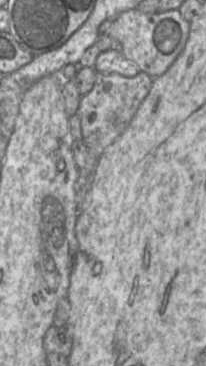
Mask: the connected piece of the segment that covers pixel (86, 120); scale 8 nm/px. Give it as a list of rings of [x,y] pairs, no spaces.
[[[96,71],[94,86],[89,93],[81,97],[76,112],[80,117],[84,143],[95,157],[100,157],[127,128],[141,102],[149,93],[153,79],[143,71],[134,77]]]

